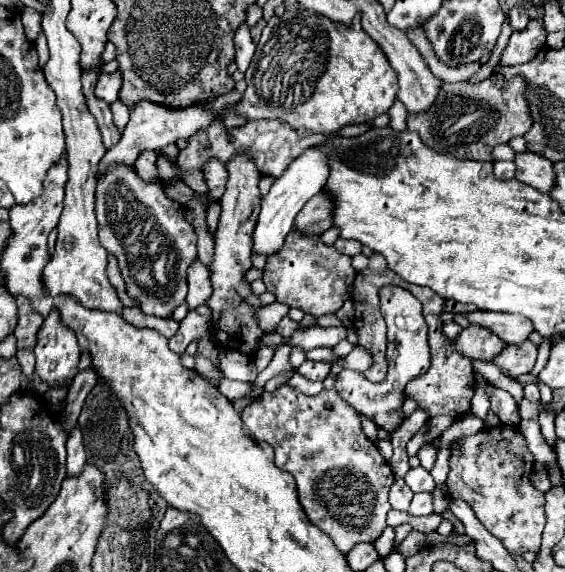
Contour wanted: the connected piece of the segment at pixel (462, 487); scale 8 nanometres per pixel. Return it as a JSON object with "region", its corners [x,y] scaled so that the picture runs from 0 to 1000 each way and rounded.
{"region":[[[858,747],[848,757],[805,774],[795,816],[795,865],[827,876],[844,907],[890,949],[897,963],[919,970],[958,960],[965,872],[961,862],[950,858],[936,841],[943,795],[936,792],[926,760],[912,747]]]}

